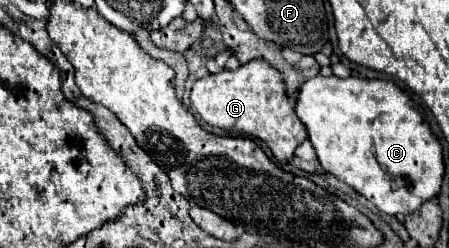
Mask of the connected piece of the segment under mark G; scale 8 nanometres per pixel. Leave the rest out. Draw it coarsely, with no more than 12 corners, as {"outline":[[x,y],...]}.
{"outline":[[268,61],[200,77],[198,115],[278,161],[308,137]]}

